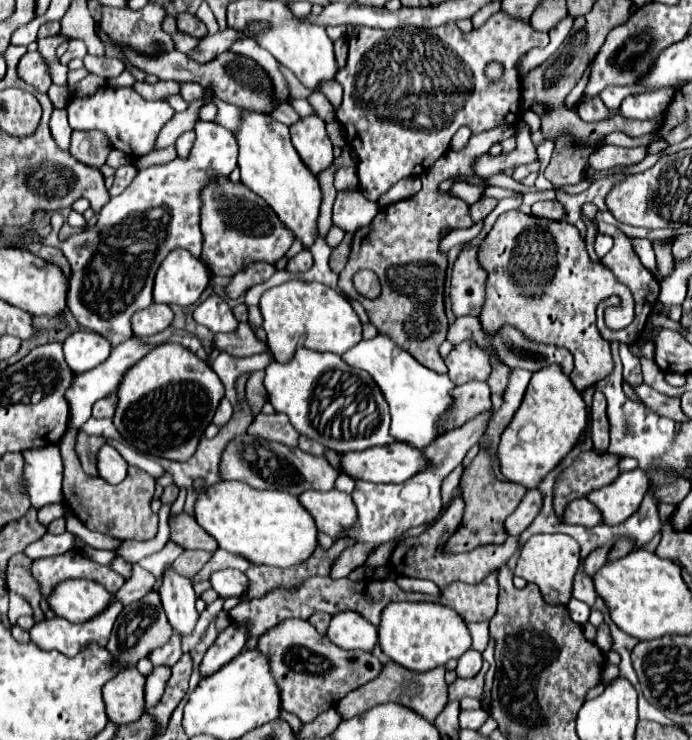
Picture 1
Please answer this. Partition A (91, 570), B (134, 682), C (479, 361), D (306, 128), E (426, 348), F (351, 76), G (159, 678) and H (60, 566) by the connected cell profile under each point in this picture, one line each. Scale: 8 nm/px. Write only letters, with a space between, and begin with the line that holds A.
A H
B
C
D
E
F
G

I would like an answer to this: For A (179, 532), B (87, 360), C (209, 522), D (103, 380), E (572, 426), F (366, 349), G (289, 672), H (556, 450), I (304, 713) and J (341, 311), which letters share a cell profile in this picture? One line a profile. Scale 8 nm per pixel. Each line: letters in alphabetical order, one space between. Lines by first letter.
A
B
C
D
E H
F
G I
J

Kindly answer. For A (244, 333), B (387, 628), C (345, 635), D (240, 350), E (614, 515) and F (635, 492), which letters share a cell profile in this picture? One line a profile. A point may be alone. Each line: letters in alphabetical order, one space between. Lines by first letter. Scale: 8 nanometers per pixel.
A D
B
C
E F

